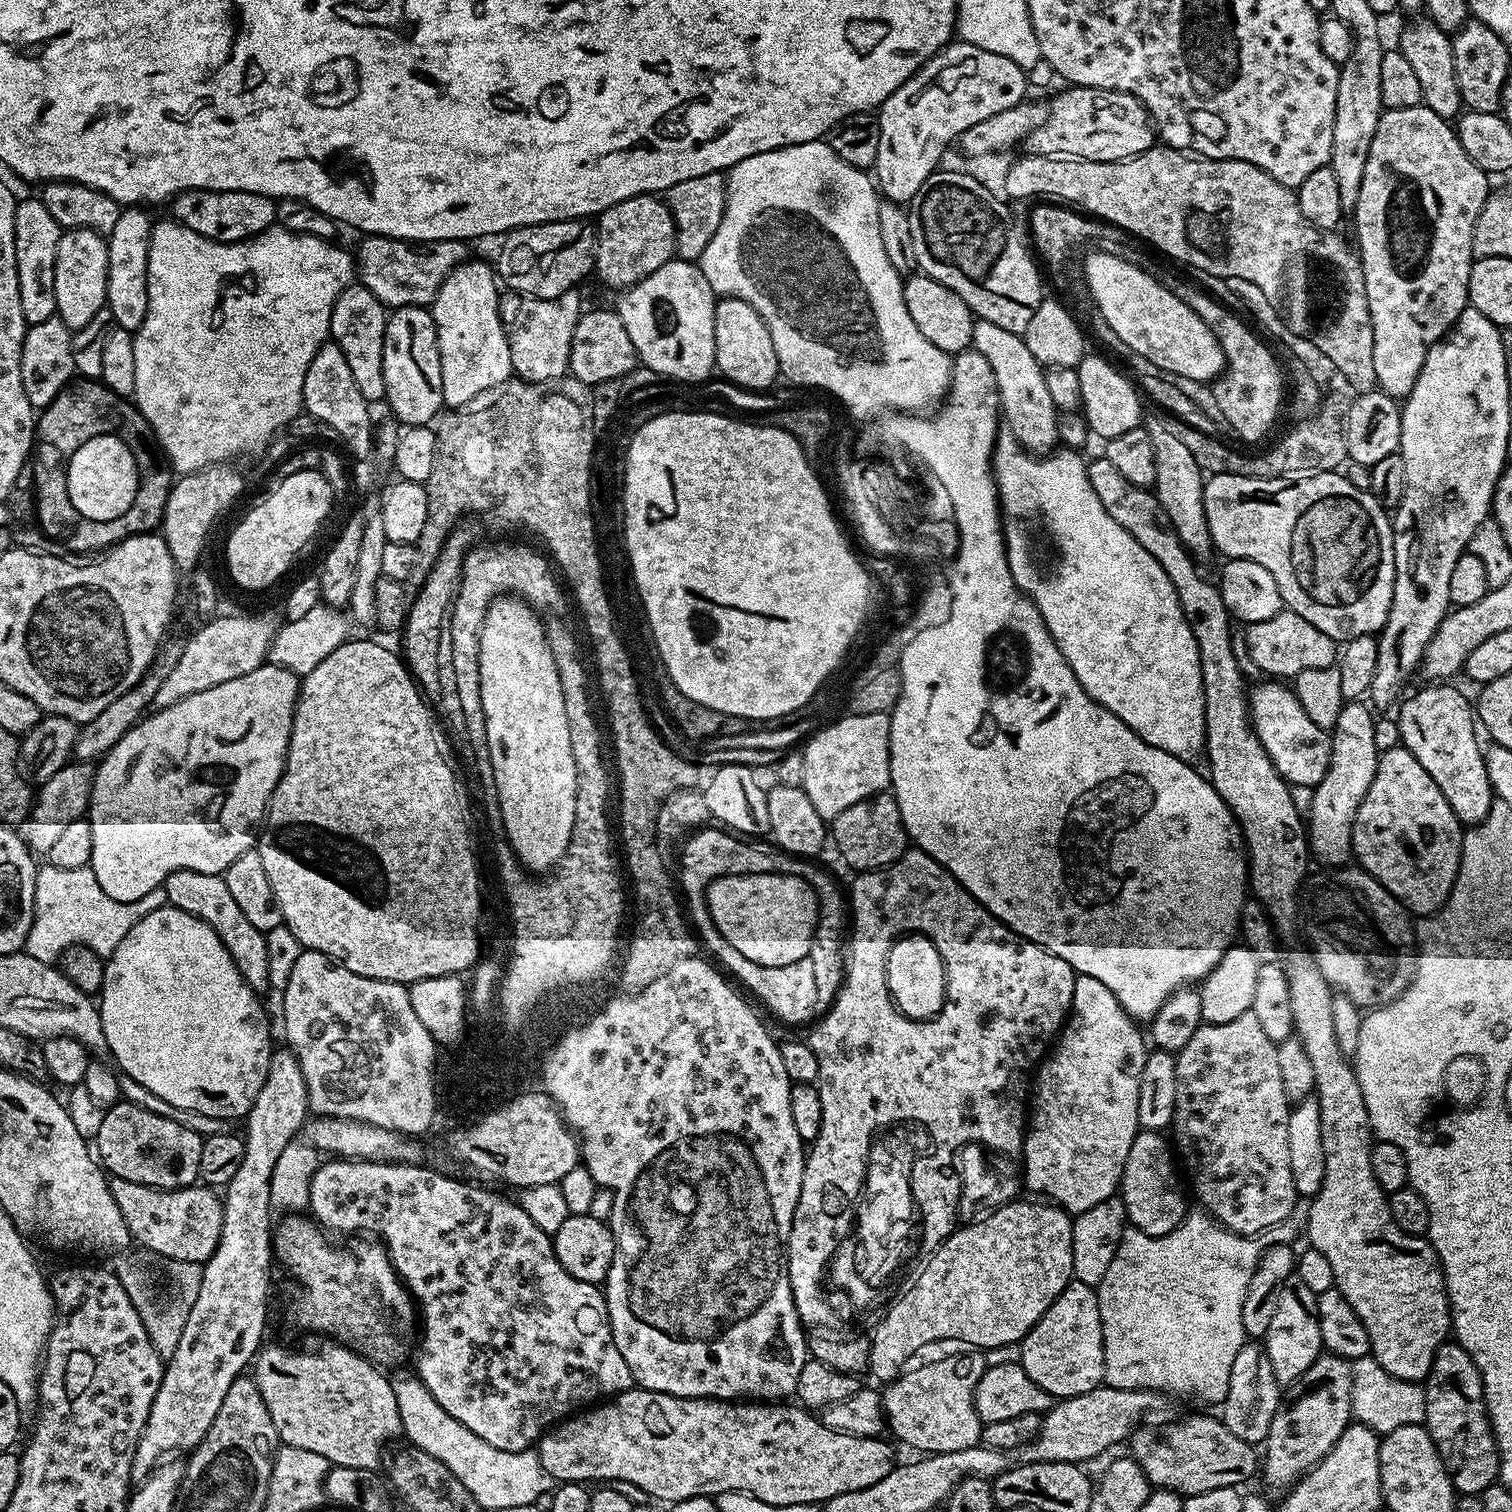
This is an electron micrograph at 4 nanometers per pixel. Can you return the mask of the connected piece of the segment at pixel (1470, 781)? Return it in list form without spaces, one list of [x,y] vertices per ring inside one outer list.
[[[1433,683],[1433,688],[1414,693],[1399,705],[1400,743],[1414,754],[1414,758],[1418,758],[1418,762],[1422,762],[1426,774],[1438,782],[1446,802],[1450,802],[1450,810],[1454,810],[1461,825],[1471,826],[1480,824],[1486,814],[1490,814],[1494,793],[1486,774],[1484,752],[1476,741],[1478,724],[1474,719],[1473,705],[1470,700],[1468,704],[1458,689],[1448,684],[1451,683]]]

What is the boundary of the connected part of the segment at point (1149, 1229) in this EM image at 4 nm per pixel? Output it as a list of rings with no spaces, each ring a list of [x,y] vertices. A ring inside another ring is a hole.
[[[1148,1129],[1137,1131],[1124,1163],[1120,1187],[1120,1197],[1124,1201],[1129,1223],[1151,1237],[1161,1237],[1176,1229],[1188,1213],[1184,1194],[1172,1174],[1174,1154],[1164,1138],[1161,1133]]]

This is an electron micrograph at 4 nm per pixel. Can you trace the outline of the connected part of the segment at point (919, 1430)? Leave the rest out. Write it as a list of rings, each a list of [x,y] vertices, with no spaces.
[[[964,1350],[961,1356],[944,1356],[897,1375],[882,1392],[884,1419],[890,1432],[892,1428],[902,1443],[917,1448],[920,1454],[977,1447],[982,1440],[982,1425],[974,1406],[974,1390],[985,1367],[983,1351]]]

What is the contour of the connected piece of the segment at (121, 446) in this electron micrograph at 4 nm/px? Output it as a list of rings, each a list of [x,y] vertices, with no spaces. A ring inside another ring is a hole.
[[[95,436],[74,450],[66,465],[70,502],[80,518],[106,522],[126,514],[138,490],[138,470],[127,439],[118,436]]]

